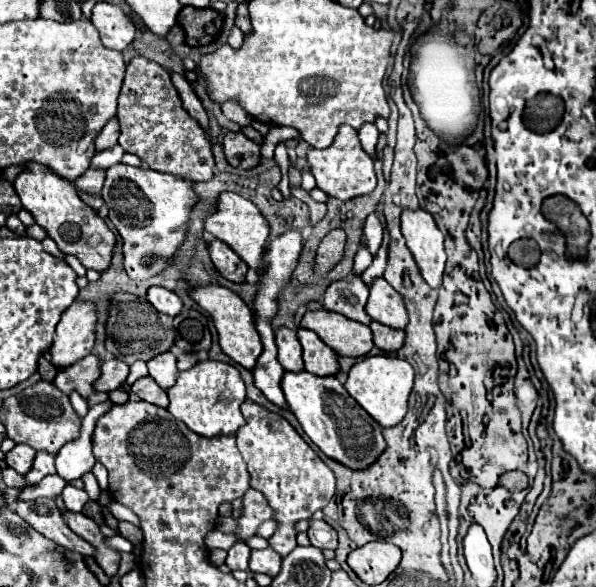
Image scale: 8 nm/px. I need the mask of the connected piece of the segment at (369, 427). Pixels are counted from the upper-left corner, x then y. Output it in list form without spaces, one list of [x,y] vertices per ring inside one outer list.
[[[286,373],[282,375],[282,391],[290,411],[300,421],[304,433],[324,451],[324,455],[352,467],[364,469],[376,461],[384,451],[382,427],[352,401],[344,385],[336,377],[316,377],[314,373]]]

